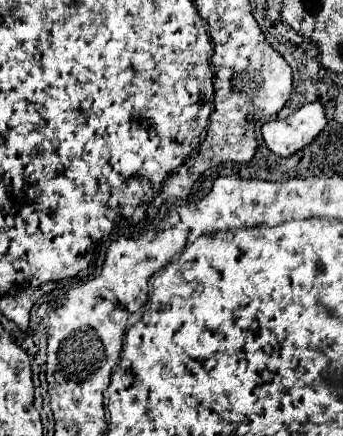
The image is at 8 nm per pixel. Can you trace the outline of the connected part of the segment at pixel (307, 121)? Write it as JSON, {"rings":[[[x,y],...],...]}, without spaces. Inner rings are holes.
{"rings":[[[319,102],[301,106],[285,120],[269,120],[261,126],[265,144],[277,156],[291,156],[303,146],[311,144],[313,138],[325,128],[327,118]]]}

